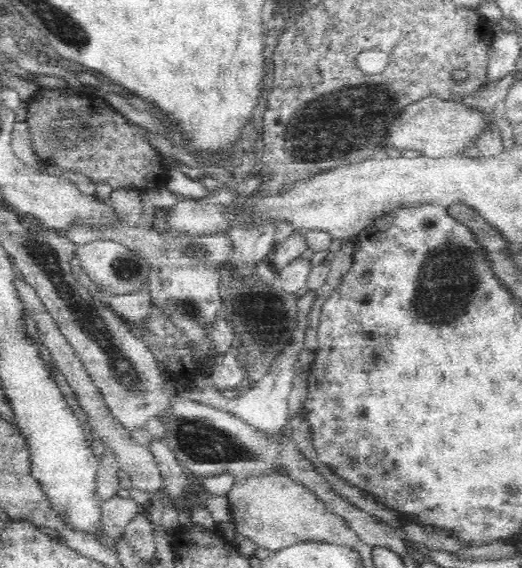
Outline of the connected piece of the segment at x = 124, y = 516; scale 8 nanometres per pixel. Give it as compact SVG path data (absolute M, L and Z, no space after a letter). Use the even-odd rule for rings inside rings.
M115 496L102 501L100 506L99 527L113 544L124 538L126 528L143 508L131 498Z

